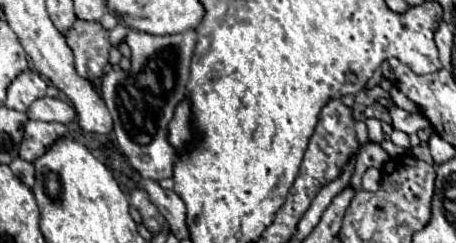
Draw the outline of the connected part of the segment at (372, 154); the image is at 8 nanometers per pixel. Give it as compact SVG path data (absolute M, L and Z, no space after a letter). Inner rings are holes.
M368 142L366 145L362 145L362 149L360 149L360 153L358 153L358 159L356 159L356 169L354 169L354 175L352 175L350 183L358 189L364 171L366 171L368 167L380 169L388 159L390 159L388 153L386 153L378 143Z

